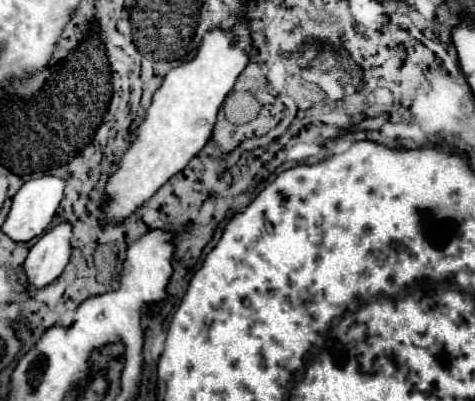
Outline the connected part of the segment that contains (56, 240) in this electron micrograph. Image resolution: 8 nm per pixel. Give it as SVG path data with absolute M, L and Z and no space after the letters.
M68 221L50 227L30 249L24 263L28 285L40 289L52 283L70 261L72 255L72 225Z

